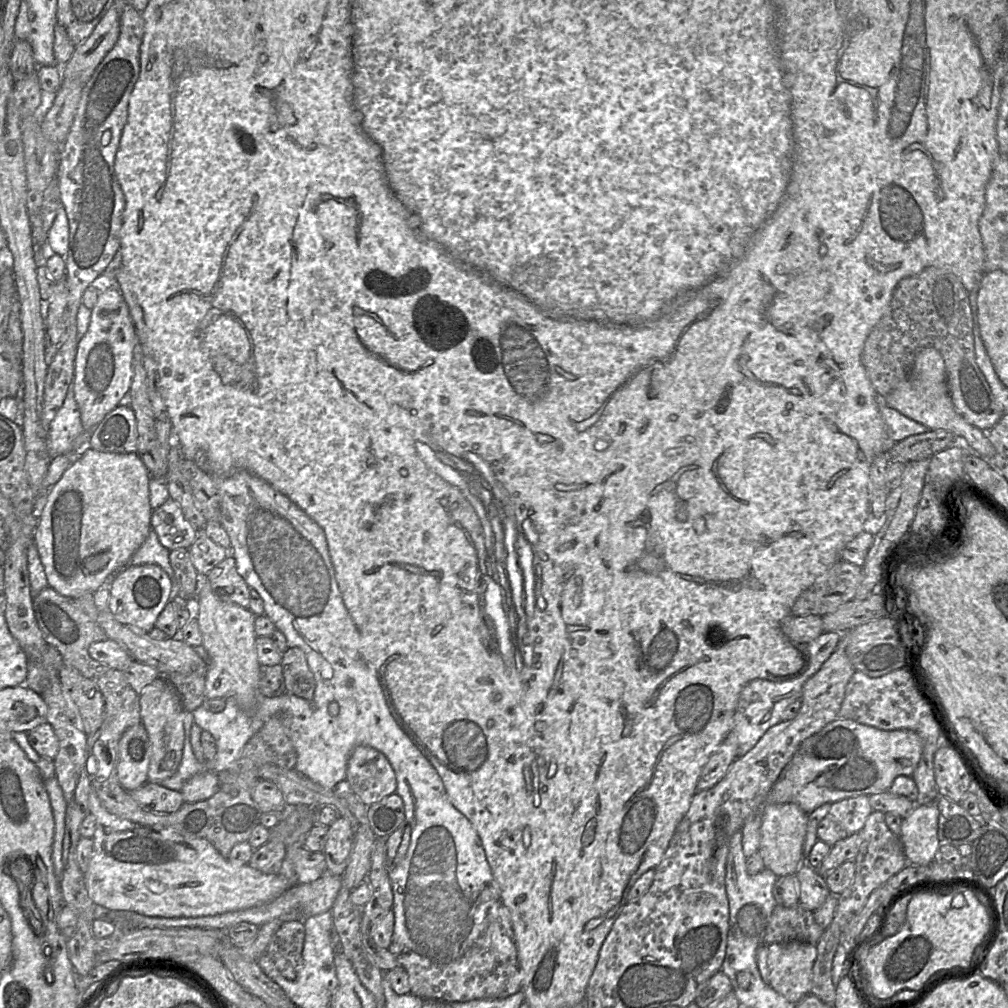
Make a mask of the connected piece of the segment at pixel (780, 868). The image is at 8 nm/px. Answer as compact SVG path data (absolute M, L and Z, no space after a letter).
M797 804L763 805L761 840L758 852L763 859L765 869L771 870L777 877L795 875L803 860L803 844L806 835L808 814Z

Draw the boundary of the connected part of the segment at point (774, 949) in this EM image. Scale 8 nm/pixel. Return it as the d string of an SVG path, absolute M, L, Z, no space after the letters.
M786 942L767 947L769 985L789 1002L797 1004L811 991L816 945Z

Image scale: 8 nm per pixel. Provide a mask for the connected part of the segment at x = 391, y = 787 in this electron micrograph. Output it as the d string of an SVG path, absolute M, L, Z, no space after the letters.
M357 746L353 749L345 780L367 806L395 793L397 788L396 775L388 759L369 746Z

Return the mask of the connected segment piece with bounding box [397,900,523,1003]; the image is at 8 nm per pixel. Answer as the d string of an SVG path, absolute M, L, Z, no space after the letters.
M501 900L490 907L486 929L463 956L448 963L438 963L413 951L403 951L397 955L397 960L408 975L411 993L423 999L448 1003L502 999L520 991L523 986L510 911Z

